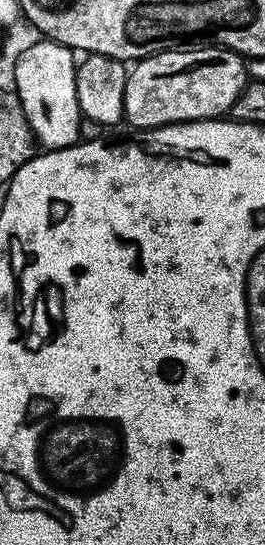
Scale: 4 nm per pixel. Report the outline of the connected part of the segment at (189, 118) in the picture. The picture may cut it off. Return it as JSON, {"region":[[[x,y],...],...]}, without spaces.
{"region":[[[203,46],[196,50],[165,50],[140,59],[128,71],[125,88],[124,121],[137,130],[153,130],[157,126],[174,126],[176,122],[203,122],[228,115],[235,100],[247,84],[247,62],[240,54],[223,46]]]}

